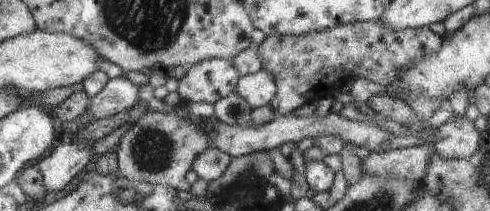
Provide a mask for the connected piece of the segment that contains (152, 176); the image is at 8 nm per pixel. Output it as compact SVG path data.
M175 109L170 113L147 110L144 115L125 133L120 142L116 158L118 161L119 175L127 178L133 183L146 182L153 184L153 186L163 185L171 186L177 190L187 190L185 182L185 172L192 168L192 162L196 160L201 152L207 146L211 146L211 140L207 138L207 134L195 124L185 120L181 114L180 109Z

